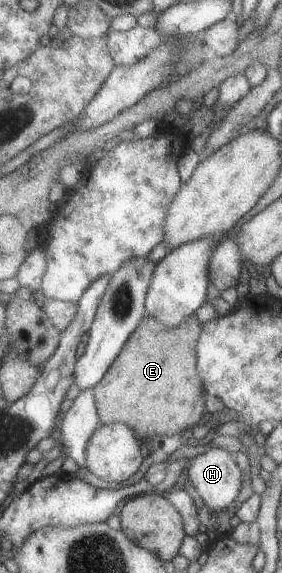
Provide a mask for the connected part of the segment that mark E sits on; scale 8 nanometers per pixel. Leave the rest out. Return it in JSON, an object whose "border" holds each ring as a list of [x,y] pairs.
{"border":[[[195,313],[189,322],[175,328],[163,324],[159,318],[151,314],[139,325],[125,346],[123,354],[117,358],[113,368],[100,383],[96,384],[97,402],[103,424],[125,423],[144,439],[151,440],[155,436],[179,436],[187,430],[195,428],[203,414],[207,412],[206,382],[199,368],[199,342],[205,332],[205,324],[199,322]]]}

